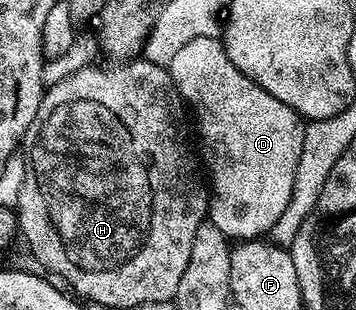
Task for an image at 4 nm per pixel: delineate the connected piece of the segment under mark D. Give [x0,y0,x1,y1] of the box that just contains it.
[166,36,305,240]

